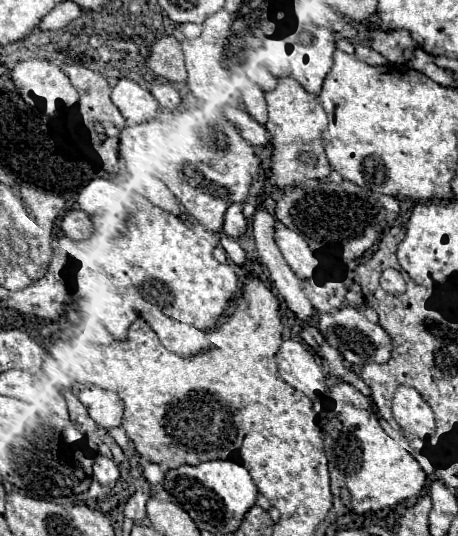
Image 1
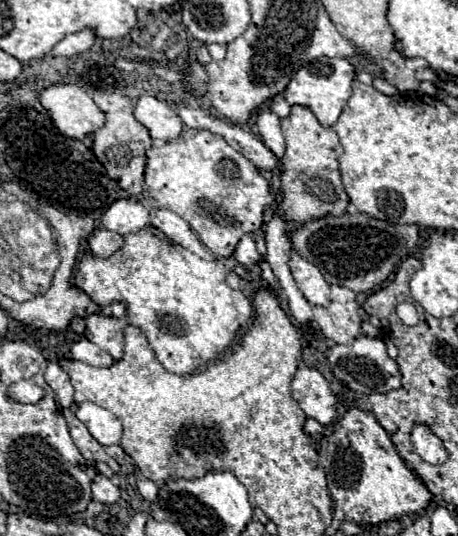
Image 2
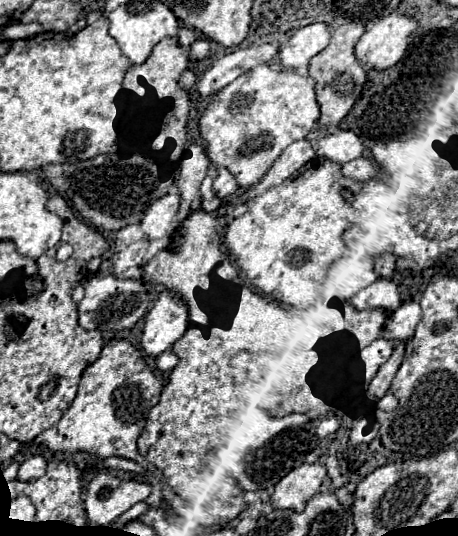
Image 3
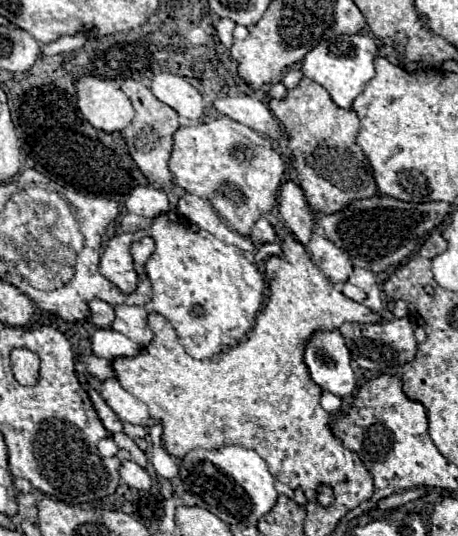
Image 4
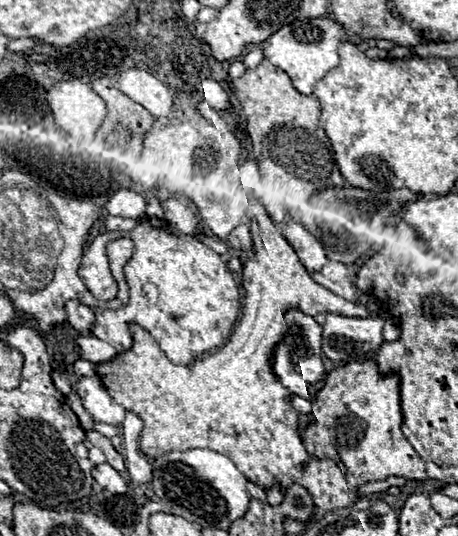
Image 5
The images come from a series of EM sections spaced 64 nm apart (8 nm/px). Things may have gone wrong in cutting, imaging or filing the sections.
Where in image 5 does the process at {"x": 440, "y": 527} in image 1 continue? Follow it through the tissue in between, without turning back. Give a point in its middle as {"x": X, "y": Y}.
{"x": 446, "y": 508}

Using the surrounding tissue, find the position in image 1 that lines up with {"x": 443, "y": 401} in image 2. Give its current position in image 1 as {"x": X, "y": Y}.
{"x": 428, "y": 370}

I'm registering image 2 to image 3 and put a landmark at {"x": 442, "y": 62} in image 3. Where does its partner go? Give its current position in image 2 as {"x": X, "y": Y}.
{"x": 23, "y": 135}

